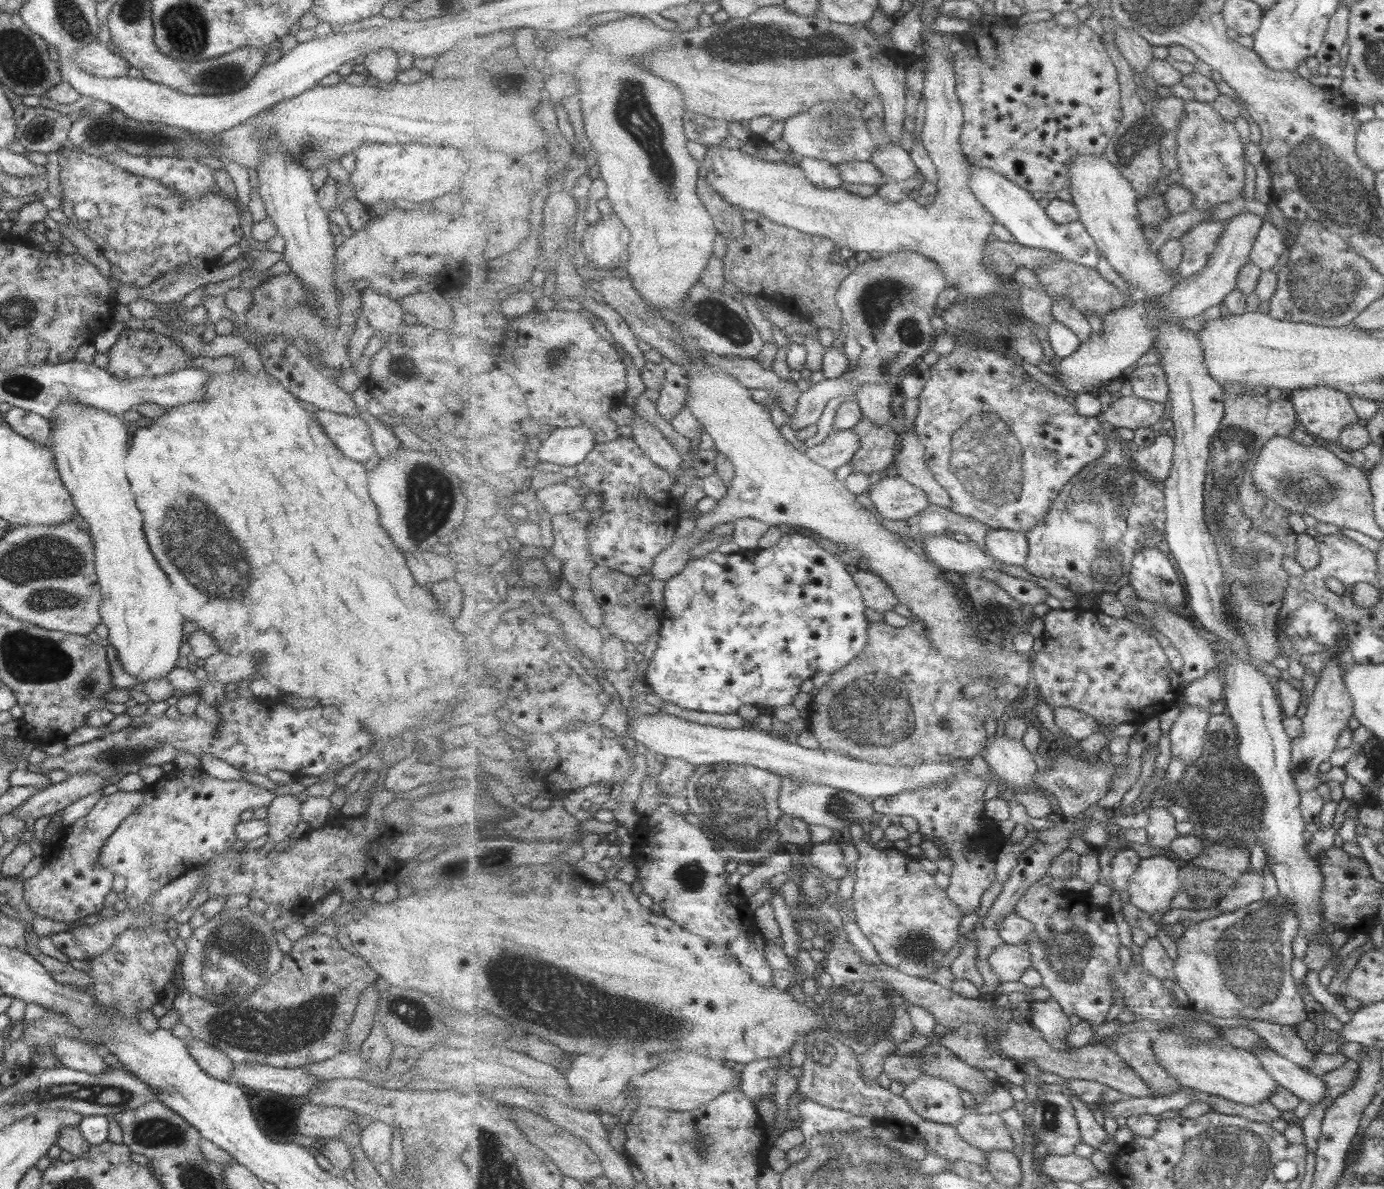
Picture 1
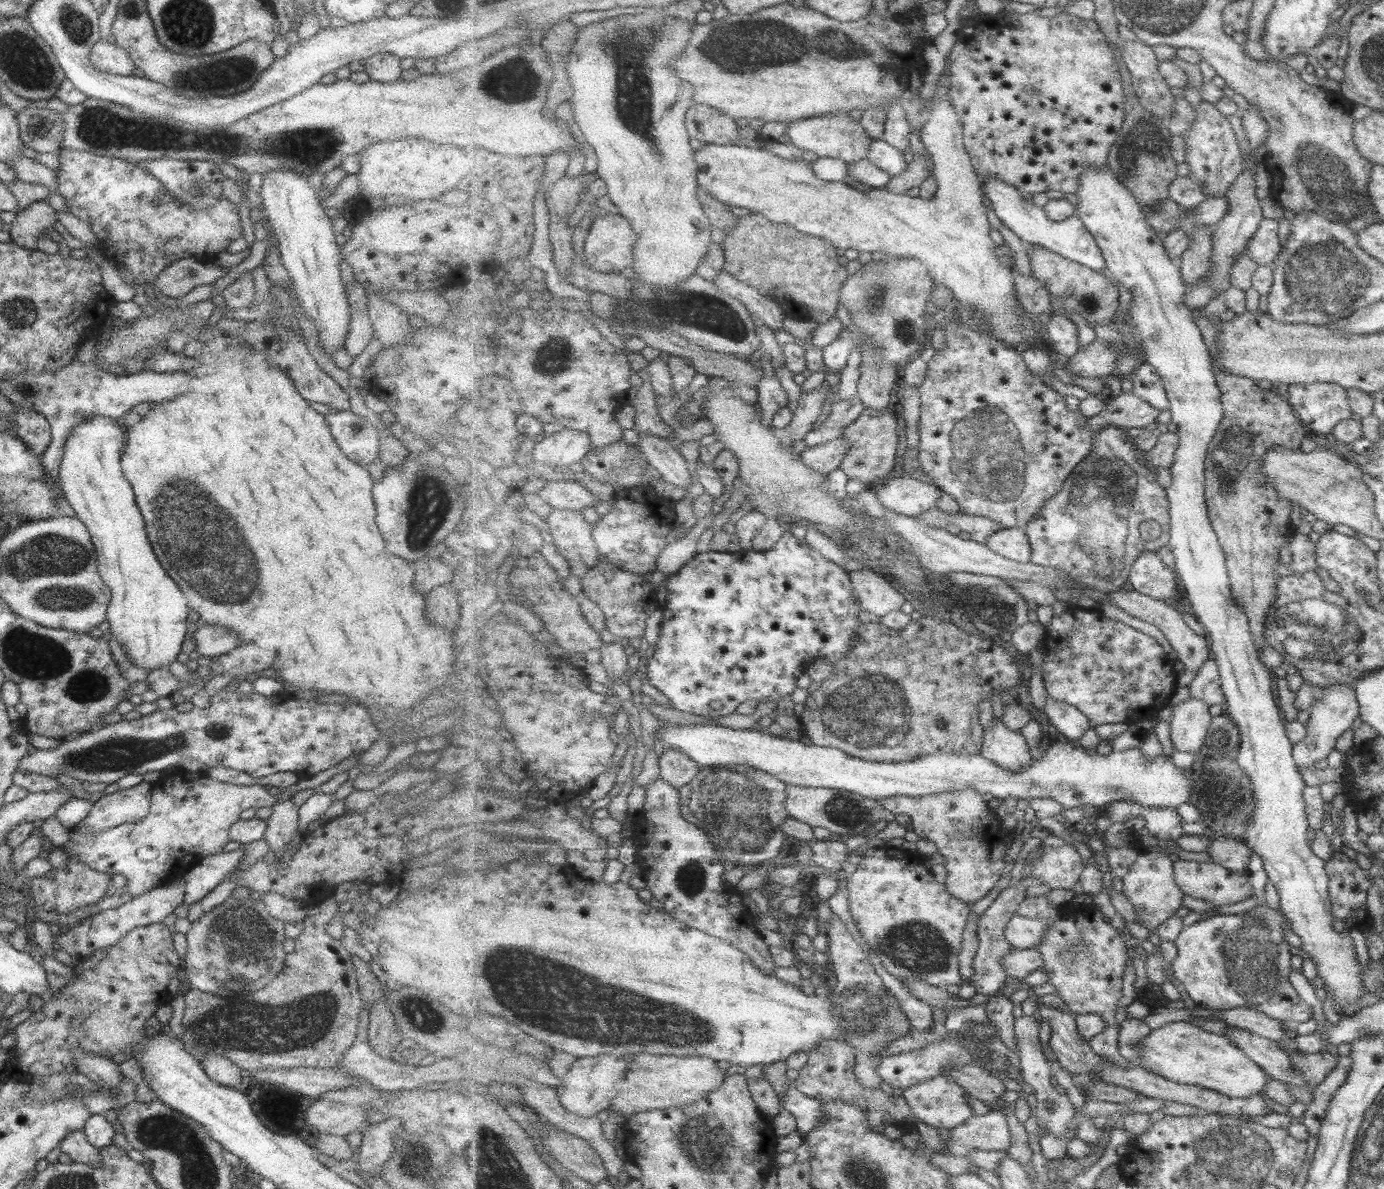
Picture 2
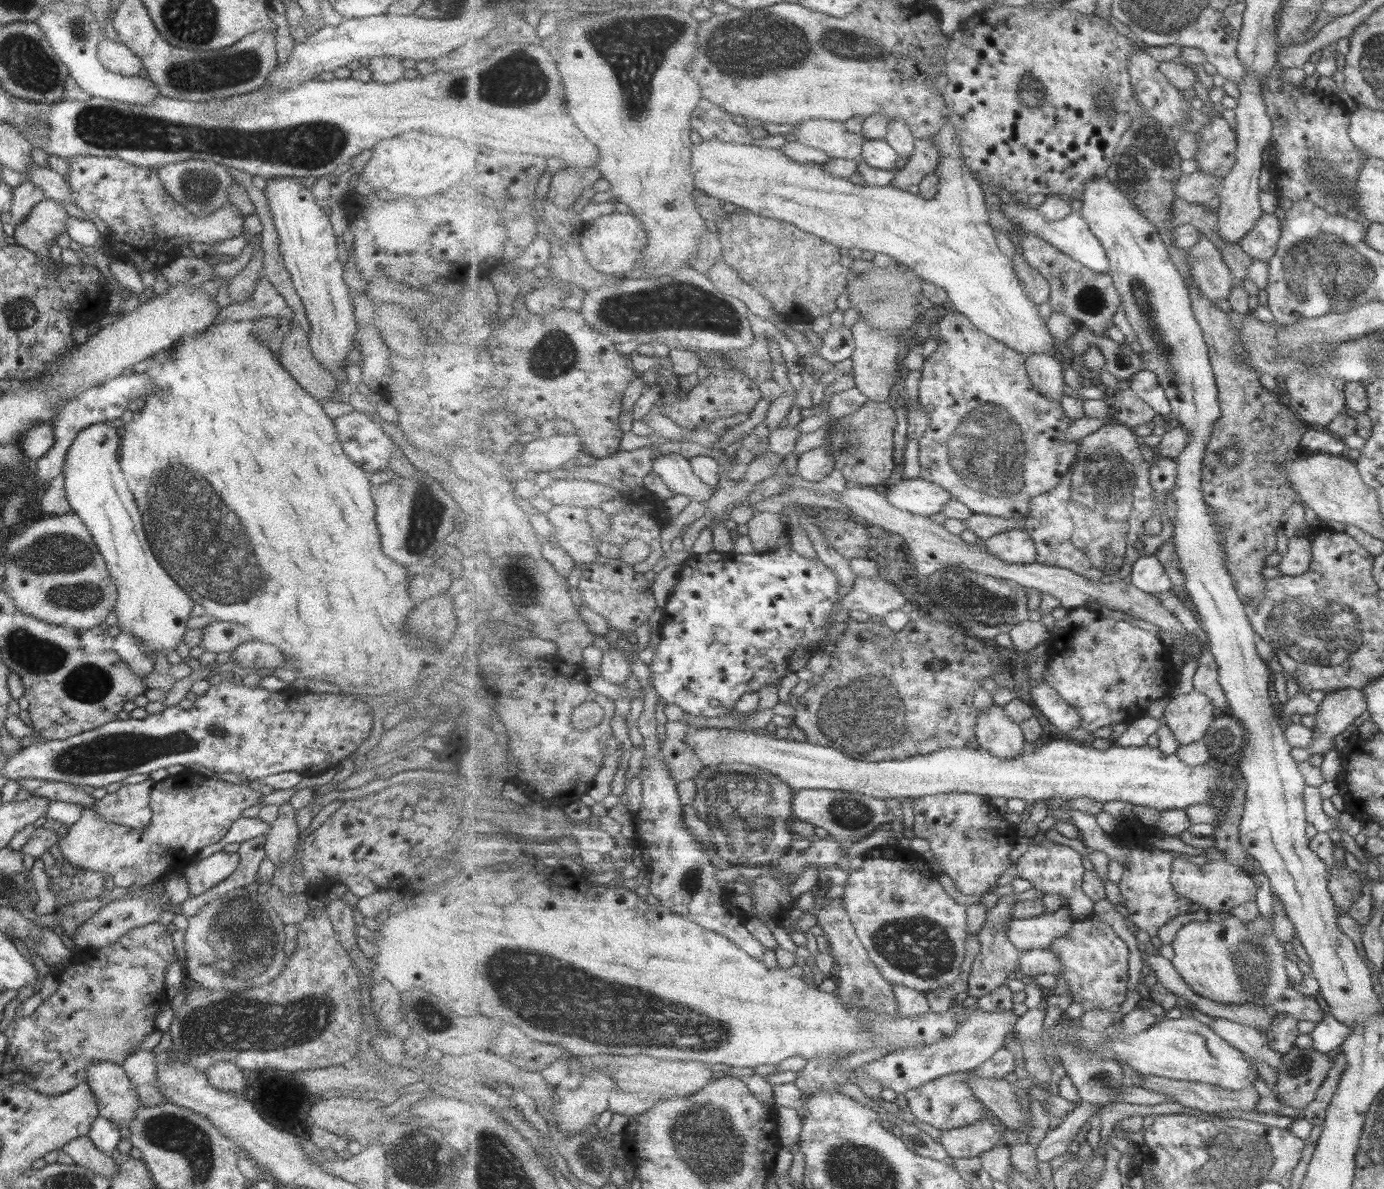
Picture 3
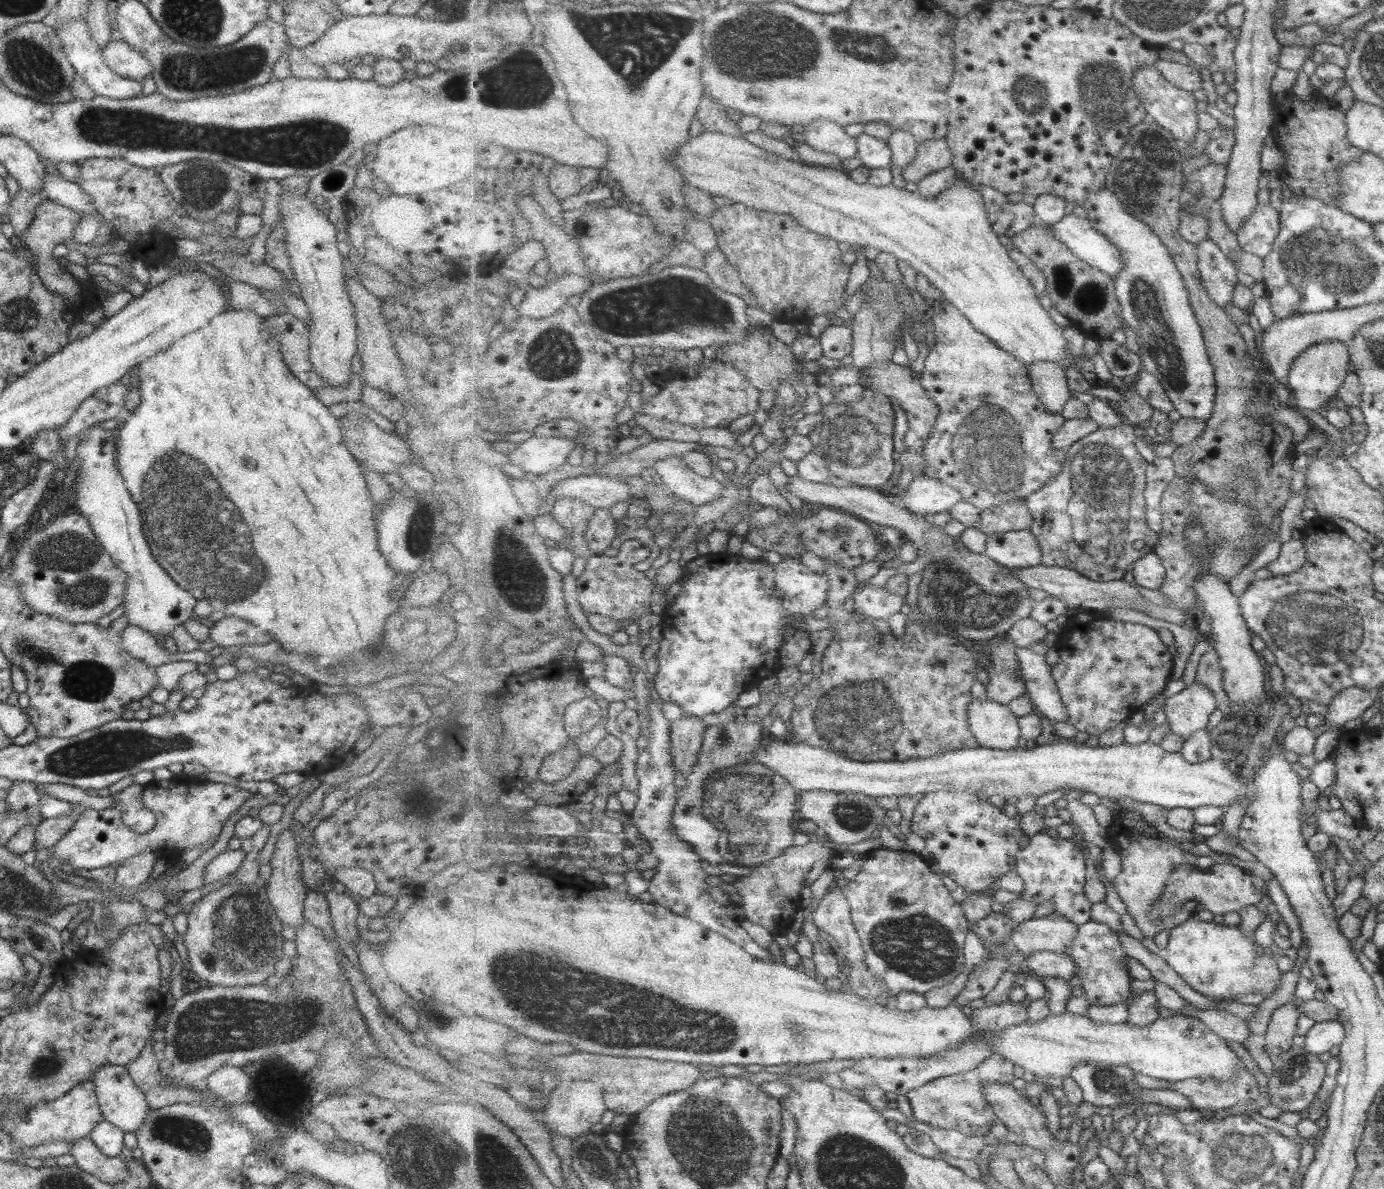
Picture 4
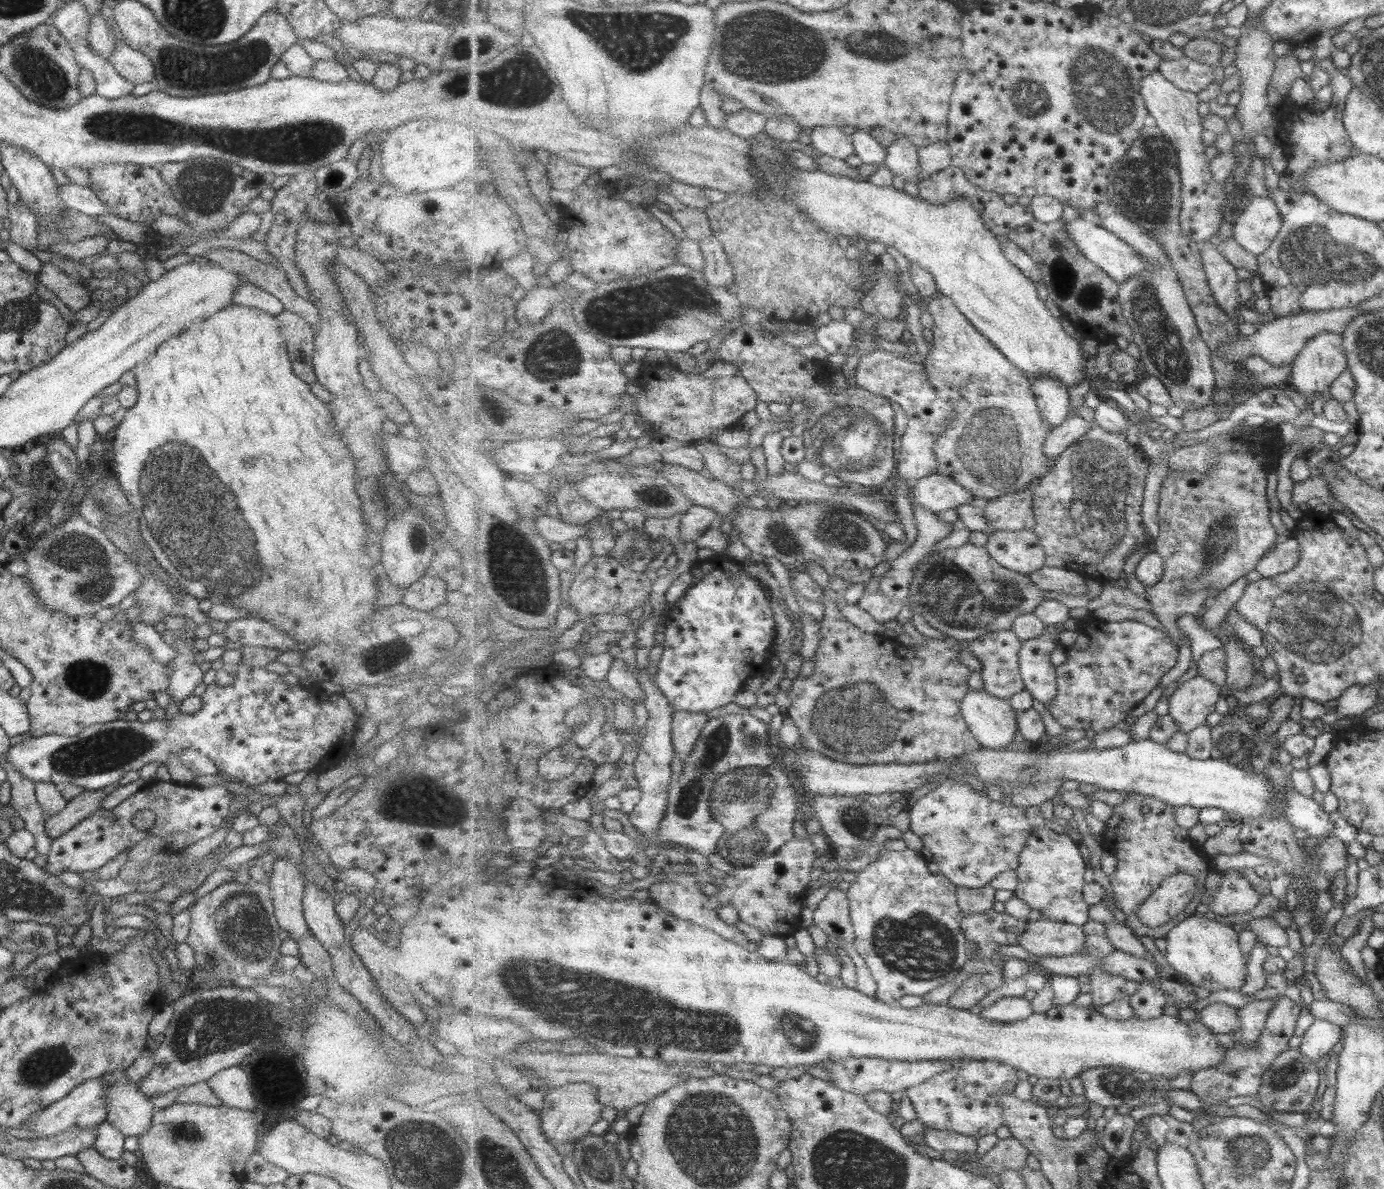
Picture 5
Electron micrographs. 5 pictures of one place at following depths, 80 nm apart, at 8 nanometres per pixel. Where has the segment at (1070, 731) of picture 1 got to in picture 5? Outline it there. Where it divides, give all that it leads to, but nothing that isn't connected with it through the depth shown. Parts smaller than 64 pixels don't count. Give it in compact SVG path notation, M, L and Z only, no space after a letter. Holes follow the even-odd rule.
M1057 626L1056 634L1048 634L1025 640L1019 651L1020 668L1026 689L1046 708L1058 695L1056 667L1051 662L1051 652L1062 646L1058 634L1068 626Z

